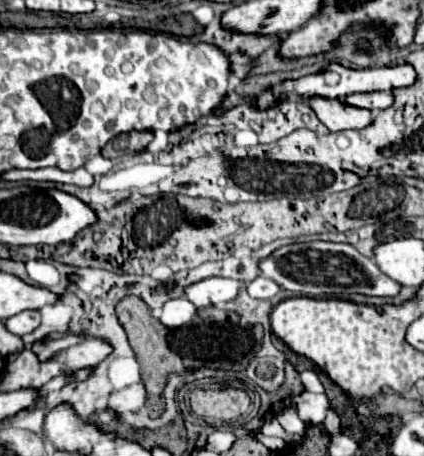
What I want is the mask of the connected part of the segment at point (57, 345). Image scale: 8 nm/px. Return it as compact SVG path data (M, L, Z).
M40 340L40 342L34 344L32 350L38 354L40 360L48 360L48 358L54 356L58 350L62 350L62 340L54 340L54 342L44 342L44 340Z

